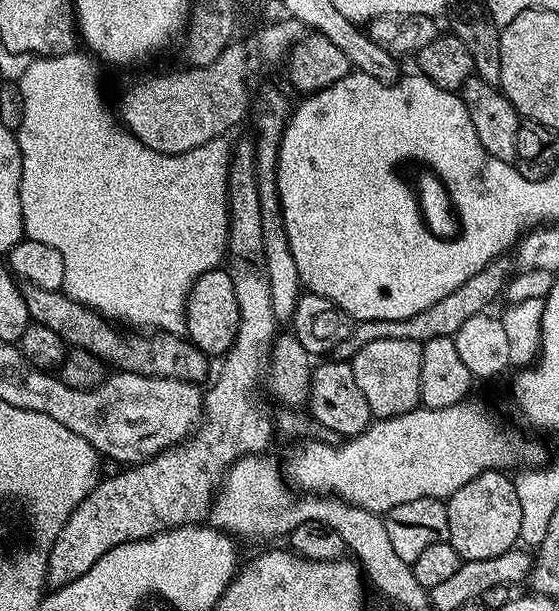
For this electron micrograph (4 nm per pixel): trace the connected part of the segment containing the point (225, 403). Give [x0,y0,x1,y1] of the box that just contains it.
[47,137,277,589]

